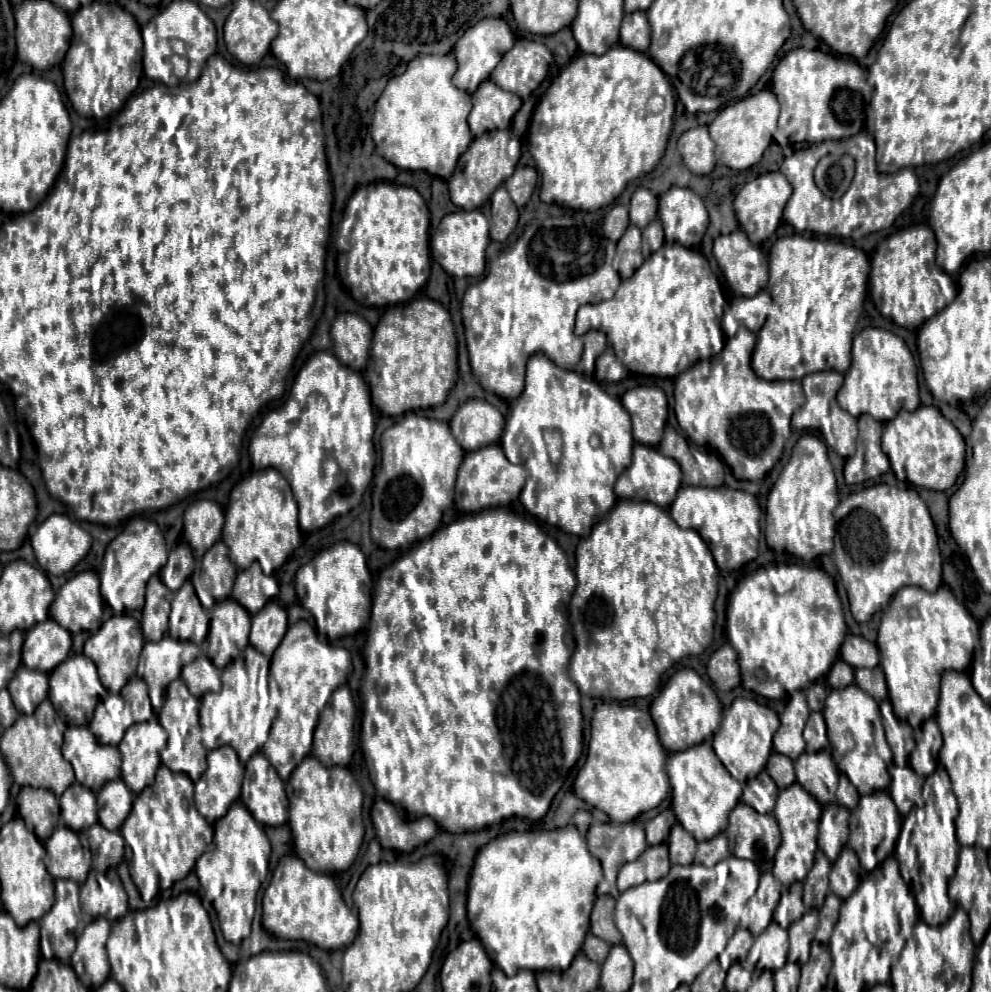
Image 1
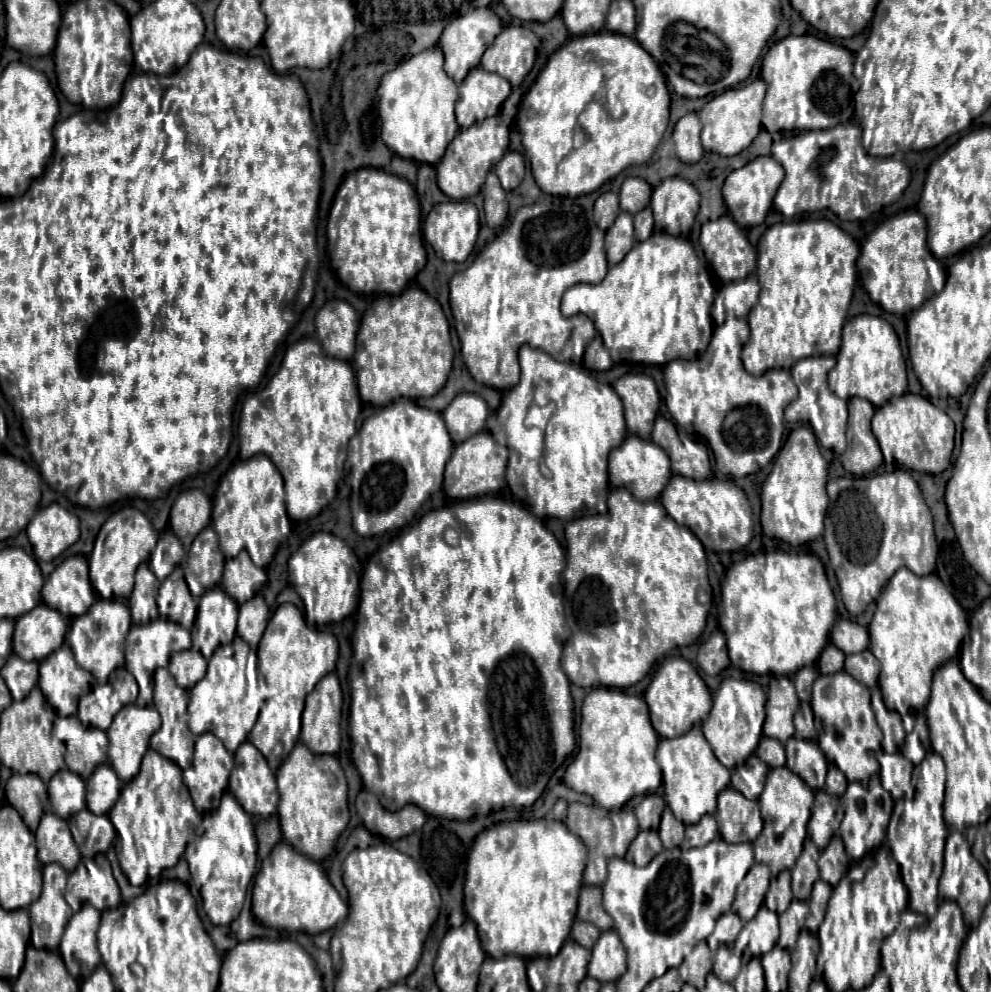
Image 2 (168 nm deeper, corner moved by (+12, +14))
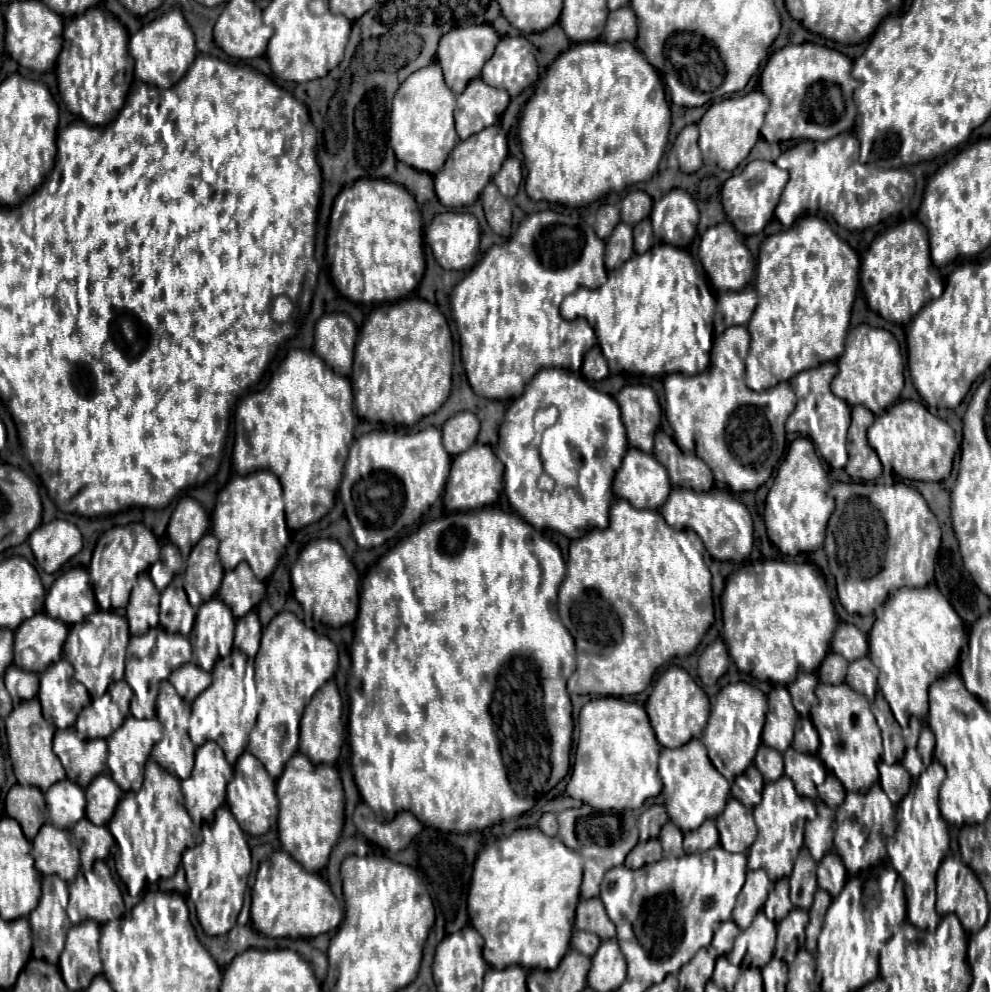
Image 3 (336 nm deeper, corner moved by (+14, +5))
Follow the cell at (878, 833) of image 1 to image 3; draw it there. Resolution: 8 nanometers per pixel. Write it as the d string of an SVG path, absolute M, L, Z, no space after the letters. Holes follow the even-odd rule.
M875 782L871 786L871 790L863 796L848 792L844 802L836 811L842 812L843 817L847 817L835 828L835 850L841 856L841 860L845 862L848 874L856 876L862 870L880 865L886 856L887 838L896 829L895 806L887 798L887 794L881 790L881 786ZM875 816L881 816L881 818L875 820Z

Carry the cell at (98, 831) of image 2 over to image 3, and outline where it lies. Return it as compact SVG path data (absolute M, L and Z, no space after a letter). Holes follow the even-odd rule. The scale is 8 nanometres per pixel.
M87 818L77 822L77 826L73 826L70 835L79 848L82 869L91 868L95 860L107 858L113 842L115 842L113 836L109 834L107 826L95 826Z

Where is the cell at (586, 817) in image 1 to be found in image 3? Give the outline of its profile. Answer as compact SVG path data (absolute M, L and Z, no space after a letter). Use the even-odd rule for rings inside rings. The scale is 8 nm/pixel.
M543 814L537 822L537 828L543 832L543 834L549 834L549 836L557 836L557 816L555 814Z

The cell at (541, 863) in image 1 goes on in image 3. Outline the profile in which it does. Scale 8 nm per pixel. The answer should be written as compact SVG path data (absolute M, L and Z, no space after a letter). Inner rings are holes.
M519 828L511 836L487 844L477 856L477 862L473 866L473 878L467 898L471 924L485 938L483 958L493 968L517 964L529 970L531 968L555 970L571 942L581 876L583 876L581 854L567 848L557 836L545 836L539 828Z

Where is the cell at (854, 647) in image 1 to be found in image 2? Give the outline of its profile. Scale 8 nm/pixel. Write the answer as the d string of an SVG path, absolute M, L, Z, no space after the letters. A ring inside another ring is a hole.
M841 619L841 621L837 621L833 625L831 643L835 647L839 647L845 655L861 653L869 645L869 641L867 641L867 629L863 625L859 625L859 623L855 623L855 621Z

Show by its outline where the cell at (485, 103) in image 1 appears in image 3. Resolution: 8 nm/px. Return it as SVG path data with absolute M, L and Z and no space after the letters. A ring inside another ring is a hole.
M481 78L469 82L465 92L457 98L455 126L461 140L471 134L481 132L487 126L493 126L509 104L509 94L485 84Z

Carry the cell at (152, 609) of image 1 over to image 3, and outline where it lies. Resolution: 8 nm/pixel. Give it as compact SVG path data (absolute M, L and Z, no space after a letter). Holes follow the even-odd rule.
M141 574L127 606L127 622L133 636L145 634L159 624L159 596L161 594L149 574Z

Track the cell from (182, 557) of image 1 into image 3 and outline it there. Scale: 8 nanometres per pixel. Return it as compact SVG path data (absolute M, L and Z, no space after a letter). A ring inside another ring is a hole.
M167 543L161 548L160 558L151 566L149 574L151 574L157 590L165 590L169 586L169 582L183 567L184 560L178 548L171 543Z

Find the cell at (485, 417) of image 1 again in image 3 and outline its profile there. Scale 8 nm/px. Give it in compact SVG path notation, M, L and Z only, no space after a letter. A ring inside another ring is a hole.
M459 412L443 424L443 446L451 456L465 452L475 444L479 434L479 420L471 412Z

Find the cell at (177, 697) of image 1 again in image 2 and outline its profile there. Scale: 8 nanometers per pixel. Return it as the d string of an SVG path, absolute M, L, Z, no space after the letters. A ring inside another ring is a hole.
M165 667L155 671L155 697L153 697L153 703L155 703L155 709L159 711L163 723L161 723L161 729L151 735L151 749L161 753L163 757L175 761L181 769L187 769L187 765L191 765L193 745L195 745L195 735L187 727L189 695L187 695L185 689L181 689L175 683L175 679L171 677L171 673Z

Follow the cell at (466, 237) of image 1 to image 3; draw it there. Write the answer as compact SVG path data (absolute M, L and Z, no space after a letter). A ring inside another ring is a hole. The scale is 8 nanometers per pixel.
M467 212L437 214L425 232L435 260L445 270L469 270L479 252L479 222Z

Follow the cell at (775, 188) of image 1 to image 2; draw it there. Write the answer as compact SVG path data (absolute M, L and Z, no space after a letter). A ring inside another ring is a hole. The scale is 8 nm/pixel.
M757 157L755 161L747 163L745 167L733 171L723 185L723 199L731 217L745 229L755 227L765 221L769 207L773 205L773 195L783 181L783 167L773 157Z

